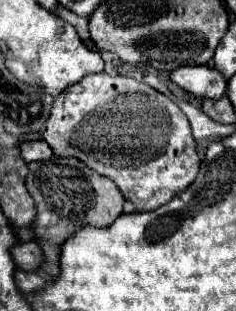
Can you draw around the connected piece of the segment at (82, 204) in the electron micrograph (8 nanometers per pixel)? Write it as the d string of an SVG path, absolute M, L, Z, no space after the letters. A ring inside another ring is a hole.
M51 157L47 161L29 163L25 185L37 207L37 217L31 223L31 231L45 255L41 269L51 277L59 275L59 249L67 235L75 233L83 225L109 227L109 223L123 213L125 199L117 191L115 183L95 173L75 157Z

